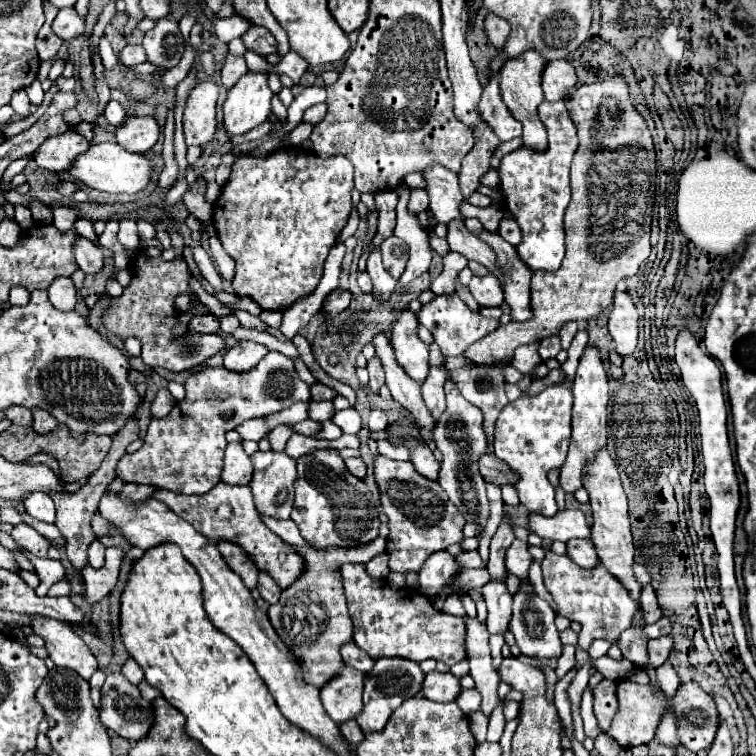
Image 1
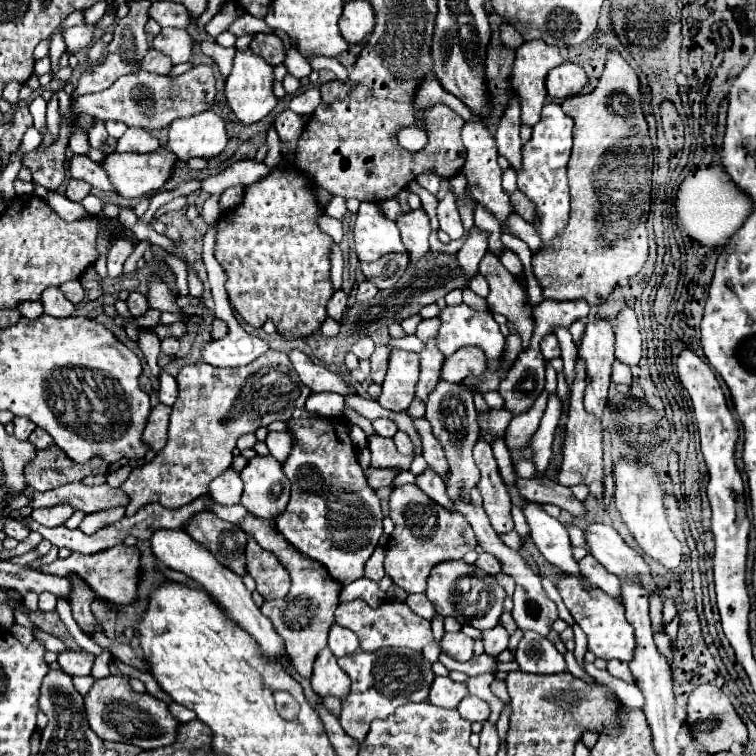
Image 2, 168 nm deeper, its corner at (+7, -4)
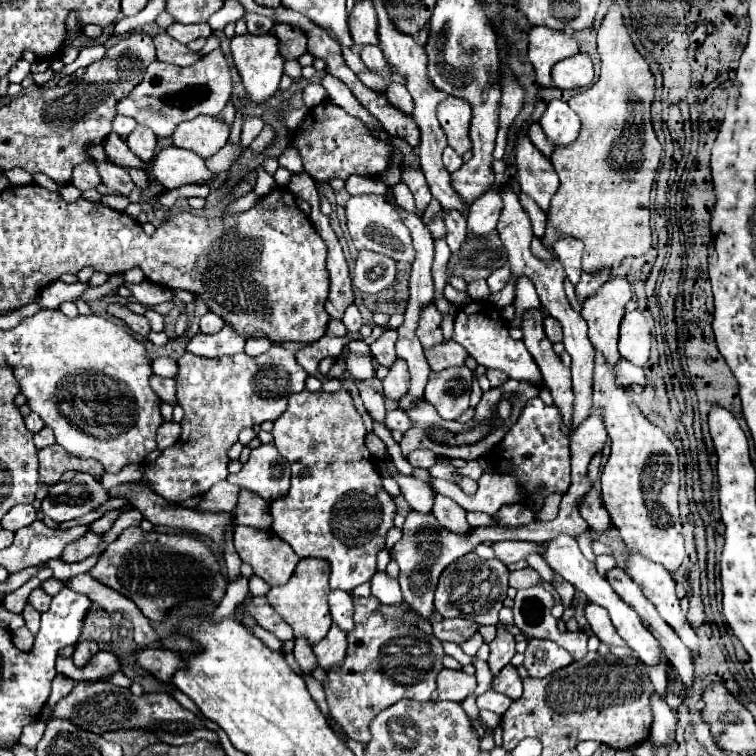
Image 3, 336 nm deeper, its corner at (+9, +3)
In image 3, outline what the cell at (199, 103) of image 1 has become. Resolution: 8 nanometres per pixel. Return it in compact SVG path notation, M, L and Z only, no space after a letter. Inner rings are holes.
M196 116L176 128L172 142L176 148L192 150L204 158L214 156L228 142L230 128L214 116Z

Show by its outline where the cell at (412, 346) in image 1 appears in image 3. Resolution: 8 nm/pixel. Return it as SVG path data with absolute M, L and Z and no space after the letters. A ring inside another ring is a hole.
M396 360L388 372L388 376L382 380L384 394L388 400L400 400L404 396L404 388L408 388L408 368L404 360Z

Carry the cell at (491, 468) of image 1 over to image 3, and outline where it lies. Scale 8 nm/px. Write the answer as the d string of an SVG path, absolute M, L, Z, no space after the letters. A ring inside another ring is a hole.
M592 492L592 494L586 494L582 498L582 504L580 504L580 514L582 518L588 522L588 526L592 530L596 530L598 534L606 532L610 526L612 526L612 520L608 516L608 510L604 508L602 500Z

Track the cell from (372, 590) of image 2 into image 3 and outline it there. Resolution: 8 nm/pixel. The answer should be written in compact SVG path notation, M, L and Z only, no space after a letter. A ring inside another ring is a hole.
M374 596L368 598L354 598L356 600L356 614L354 614L354 628L348 632L348 650L346 658L340 666L328 670L326 680L322 682L326 692L326 702L334 720L344 728L348 738L358 740L362 744L370 742L370 722L378 716L378 712L390 708L402 698L412 700L430 700L430 694L436 690L436 676L442 670L442 642L436 640L434 634L428 634L420 626L410 626L398 618L384 618L380 614L380 600Z

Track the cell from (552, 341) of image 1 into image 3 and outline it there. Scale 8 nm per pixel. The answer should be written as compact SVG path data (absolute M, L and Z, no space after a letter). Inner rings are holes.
M552 316L544 318L544 330L546 330L546 336L550 342L562 342L562 326Z

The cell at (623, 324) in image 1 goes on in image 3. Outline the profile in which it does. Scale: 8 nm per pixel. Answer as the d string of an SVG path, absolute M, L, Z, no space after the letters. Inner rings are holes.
M638 310L626 312L620 324L620 342L618 342L620 356L636 366L644 366L650 358L650 346L652 334L648 320Z

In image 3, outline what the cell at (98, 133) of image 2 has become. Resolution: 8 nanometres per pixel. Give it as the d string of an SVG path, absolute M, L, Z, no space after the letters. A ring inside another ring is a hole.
M112 134L112 138L108 138L108 144L104 144L104 150L106 150L106 156L110 162L124 166L124 168L142 168L144 170L142 160L130 152L128 144L120 136Z

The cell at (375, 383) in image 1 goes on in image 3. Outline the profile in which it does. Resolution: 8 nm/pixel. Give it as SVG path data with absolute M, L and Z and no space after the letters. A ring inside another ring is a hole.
M388 330L378 340L374 340L370 344L372 354L378 360L378 364L382 364L382 366L392 366L394 364L394 360L398 358L396 350L394 350L396 340L398 340L398 332L396 330Z

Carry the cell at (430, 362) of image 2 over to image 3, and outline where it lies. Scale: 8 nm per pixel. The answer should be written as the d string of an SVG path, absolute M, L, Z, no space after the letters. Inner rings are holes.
M428 304L422 308L422 312L418 316L416 336L424 348L442 342L442 314L438 312L438 308L434 304Z

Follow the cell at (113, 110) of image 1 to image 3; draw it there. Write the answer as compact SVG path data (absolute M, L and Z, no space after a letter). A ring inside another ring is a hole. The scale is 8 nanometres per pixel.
M116 116L116 120L114 120L114 132L122 138L126 138L136 126L138 126L136 120L128 118L128 116Z

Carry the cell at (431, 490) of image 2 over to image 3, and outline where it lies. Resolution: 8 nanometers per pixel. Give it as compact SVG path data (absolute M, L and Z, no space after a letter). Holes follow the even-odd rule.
M442 494L434 496L434 516L442 528L458 536L466 536L470 532L470 526L466 522L466 510Z

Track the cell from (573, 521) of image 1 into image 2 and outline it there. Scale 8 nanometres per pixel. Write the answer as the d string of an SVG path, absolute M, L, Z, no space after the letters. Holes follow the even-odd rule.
M590 523L584 531L584 539L590 555L594 555L594 559L610 573L618 577L638 577L648 591L658 593L644 559L624 543L612 525Z

